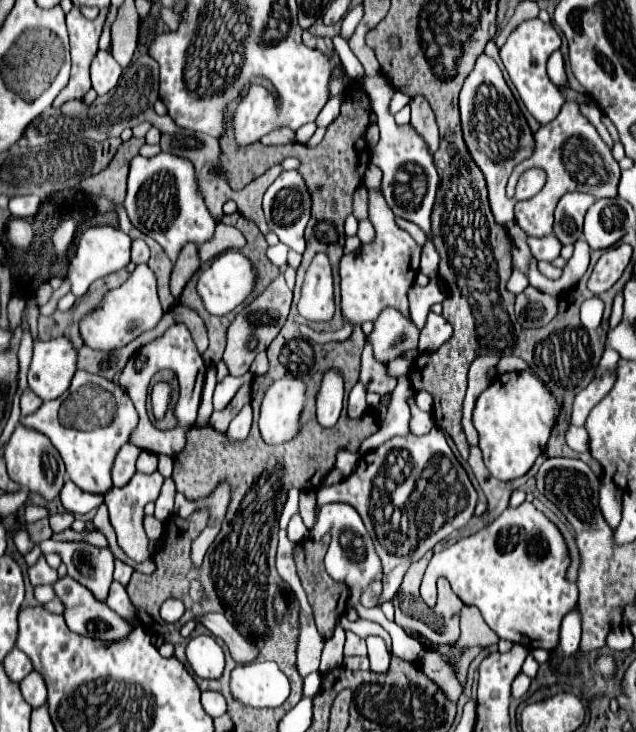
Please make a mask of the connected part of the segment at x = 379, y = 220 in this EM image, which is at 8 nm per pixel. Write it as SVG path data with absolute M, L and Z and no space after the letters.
M368 189L368 219L372 221L376 229L376 237L372 243L362 243L356 251L342 255L340 259L340 307L342 307L342 319L344 325L338 331L314 331L308 325L298 325L300 335L304 339L312 337L346 337L352 333L354 325L360 325L364 321L374 321L378 311L384 307L394 307L408 315L408 289L414 283L414 277L418 273L420 265L420 245L396 225L394 213L386 205L380 189Z

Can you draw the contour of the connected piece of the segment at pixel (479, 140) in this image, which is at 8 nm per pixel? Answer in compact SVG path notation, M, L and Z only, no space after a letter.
M482 53L476 59L476 67L464 81L464 87L460 91L460 113L462 113L462 131L464 131L466 147L488 181L492 213L496 221L504 225L512 221L512 199L506 197L508 177L520 161L532 155L534 137L524 115L518 109L514 95L510 93L502 77L500 67L486 53Z

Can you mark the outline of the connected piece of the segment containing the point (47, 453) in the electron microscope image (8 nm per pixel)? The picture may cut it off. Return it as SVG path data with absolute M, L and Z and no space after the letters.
M18 425L4 447L4 461L6 461L8 477L16 481L20 487L28 487L30 493L38 493L46 503L54 501L60 495L66 477L64 463L60 459L60 453L52 447L52 443L38 431Z

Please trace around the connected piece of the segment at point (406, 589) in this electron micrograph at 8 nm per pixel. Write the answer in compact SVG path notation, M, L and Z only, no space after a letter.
M422 557L420 561L412 563L410 569L404 575L404 581L394 595L394 607L396 607L396 623L402 629L420 629L420 633L428 635L428 607L420 599L420 581L426 571L430 557Z

